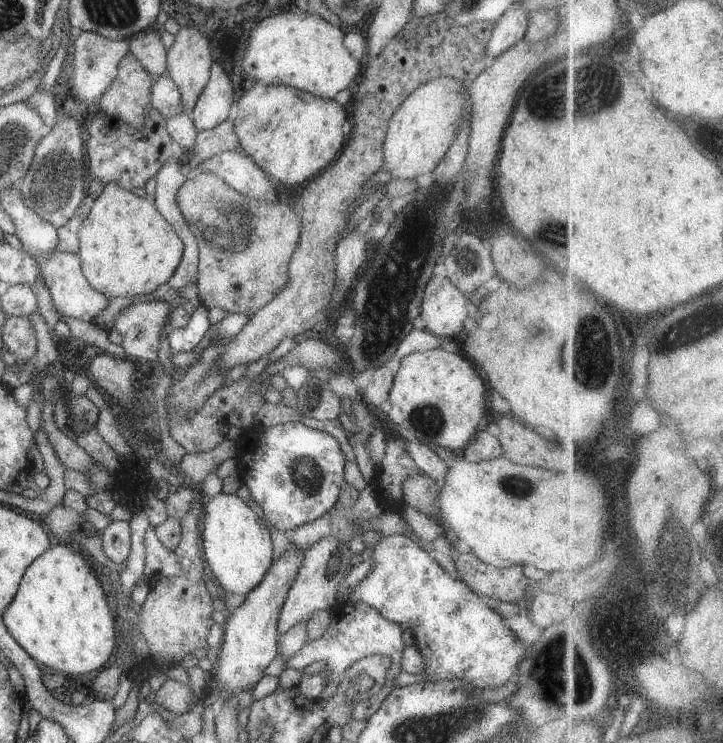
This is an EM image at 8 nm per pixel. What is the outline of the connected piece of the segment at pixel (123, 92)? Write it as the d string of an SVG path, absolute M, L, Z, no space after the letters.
M128 53L119 62L118 79L102 94L99 108L114 122L144 128L146 109L152 104L149 77L136 56Z

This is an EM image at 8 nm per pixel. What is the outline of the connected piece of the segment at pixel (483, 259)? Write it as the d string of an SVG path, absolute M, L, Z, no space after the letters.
M464 232L459 233L456 246L441 260L452 284L468 297L496 276L496 268L489 252L490 247L485 238Z

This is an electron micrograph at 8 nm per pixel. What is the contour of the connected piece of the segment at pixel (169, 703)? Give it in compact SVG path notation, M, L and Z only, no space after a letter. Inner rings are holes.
M170 678L155 693L157 704L170 712L174 712L174 714L178 714L178 716L190 712L190 705L199 701L196 692L190 687Z

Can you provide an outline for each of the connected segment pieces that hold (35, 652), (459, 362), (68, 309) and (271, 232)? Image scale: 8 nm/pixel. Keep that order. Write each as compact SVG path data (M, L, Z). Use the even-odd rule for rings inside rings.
M61 541L52 545L26 569L14 600L1 614L7 631L38 666L48 666L65 676L101 671L119 641L116 617L110 612L106 598L110 590L99 570L91 569L90 562L91 559L73 543Z
M441 348L427 350L424 352L414 352L412 354L406 355L401 359L399 370L393 378L393 385L389 392L391 407L387 411L388 418L390 418L394 424L401 426L406 434L404 436L407 436L411 440L419 440L420 442L423 442L425 445L429 445L432 448L444 446L444 448L450 448L450 450L454 451L455 453L461 454L462 450L473 439L477 431L485 429L487 424L482 424L482 422L484 422L486 414L491 412L487 402L490 390L486 390L486 386L484 386L484 382L482 382L484 378L482 376L478 376L478 371L476 368L474 368L474 366L475 365L473 362L470 364L470 362L468 362L468 358L465 358L462 356L462 354L452 354Z
M52 251L37 255L35 261L39 266L45 286L50 290L54 308L62 314L62 320L76 318L76 320L89 324L95 322L94 318L106 310L109 298L88 284L88 280L82 272L82 260L78 253Z
M202 172L198 176L188 177L178 189L176 202L197 237L199 276L196 284L200 304L208 309L221 307L230 313L242 313L251 317L288 284L288 268L292 254L298 246L302 226L298 209L290 208L279 198L270 202L258 202L254 198L248 198L242 192L235 191L214 172Z

